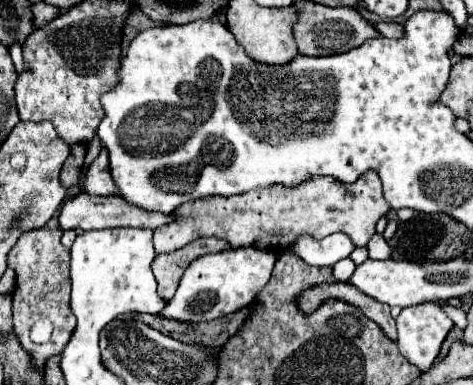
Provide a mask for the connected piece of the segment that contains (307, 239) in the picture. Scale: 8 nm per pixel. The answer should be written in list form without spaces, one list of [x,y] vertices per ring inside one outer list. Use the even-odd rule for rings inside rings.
[[[337,232],[323,240],[313,236],[299,236],[285,252],[291,252],[305,260],[309,266],[333,266],[339,260],[347,258],[355,250],[355,244],[349,240],[347,234]]]

